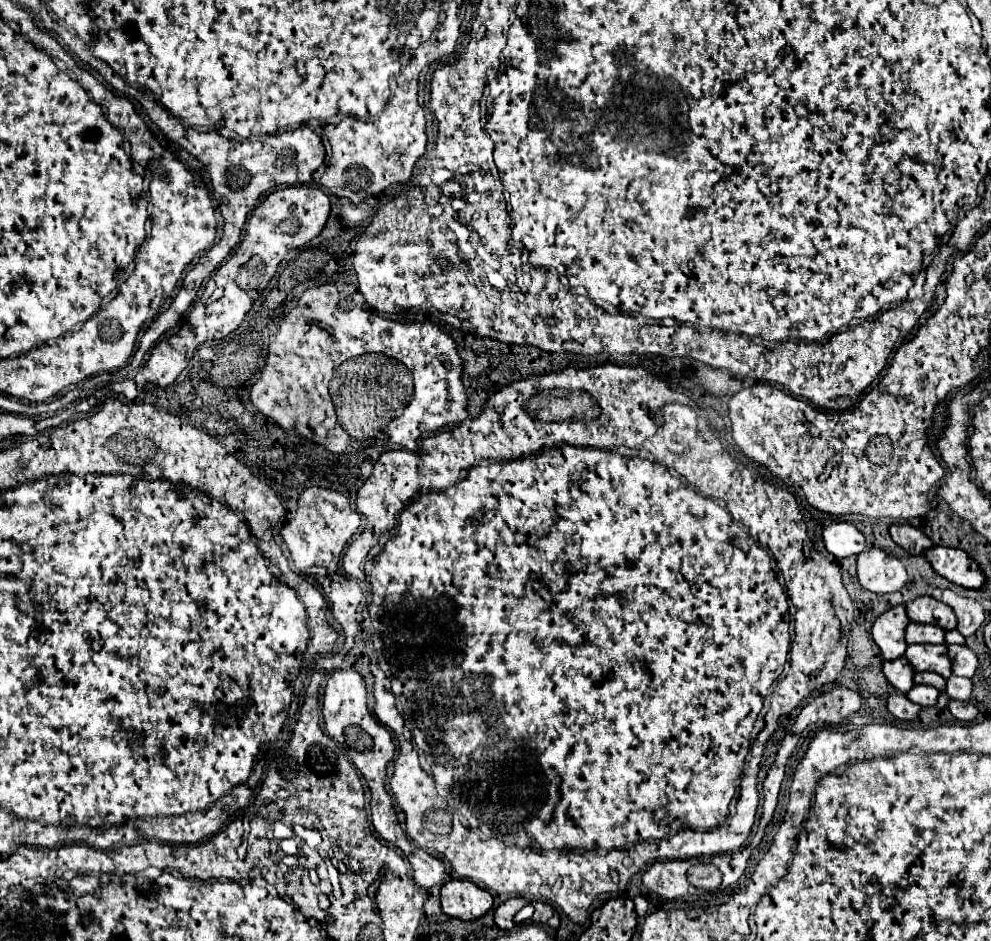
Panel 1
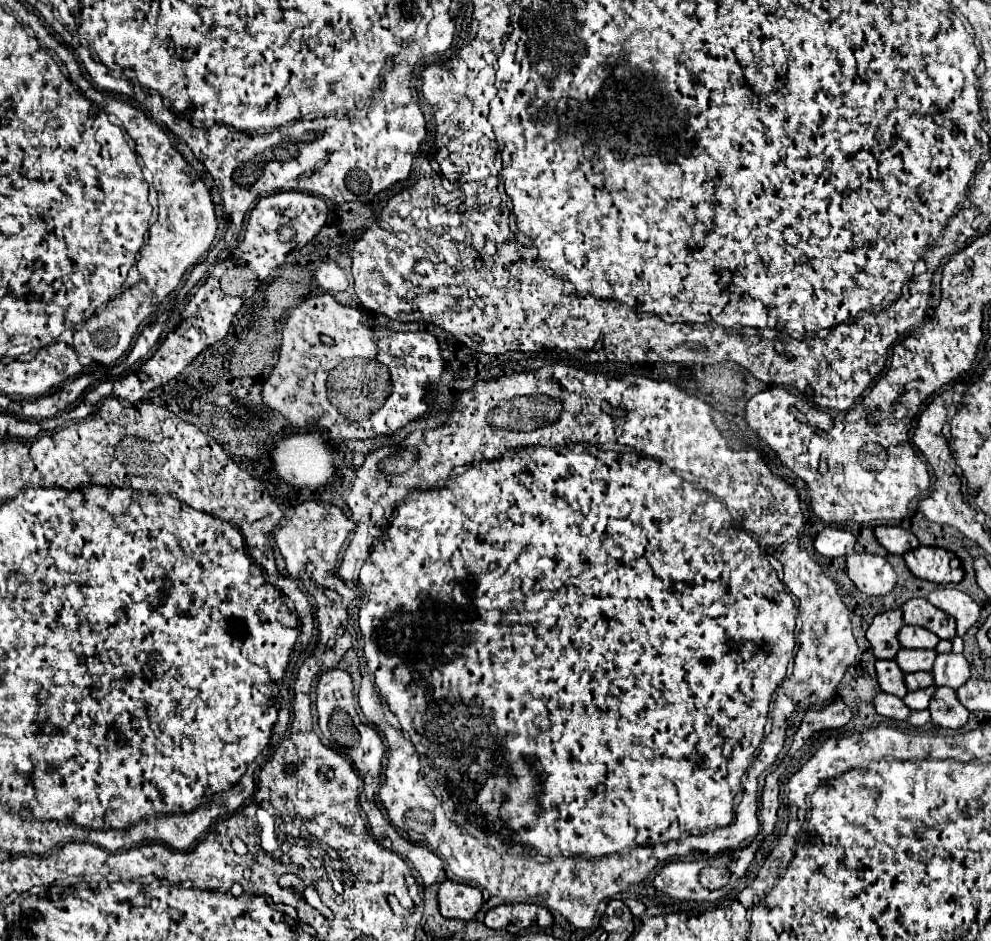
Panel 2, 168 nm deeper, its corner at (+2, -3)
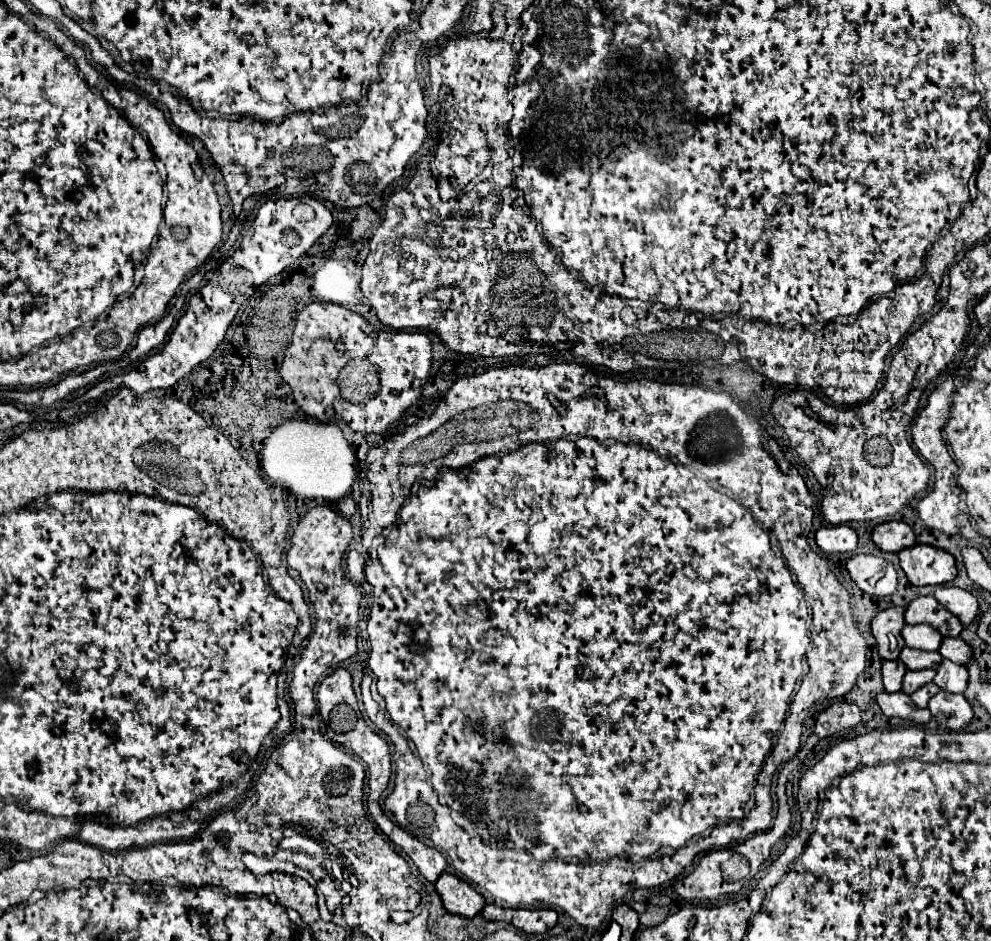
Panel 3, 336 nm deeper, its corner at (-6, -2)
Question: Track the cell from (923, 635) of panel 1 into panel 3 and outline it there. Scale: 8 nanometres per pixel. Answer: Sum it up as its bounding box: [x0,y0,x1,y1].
[901,624,941,650]

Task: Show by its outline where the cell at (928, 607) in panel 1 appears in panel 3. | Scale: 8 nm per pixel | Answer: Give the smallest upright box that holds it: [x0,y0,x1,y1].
[905,596,963,636]

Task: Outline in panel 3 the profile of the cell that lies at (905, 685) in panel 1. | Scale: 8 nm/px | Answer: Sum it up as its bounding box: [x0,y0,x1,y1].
[881,660,907,692]

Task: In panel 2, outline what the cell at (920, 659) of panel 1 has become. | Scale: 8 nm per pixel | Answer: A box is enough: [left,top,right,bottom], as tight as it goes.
[895,649,937,673]

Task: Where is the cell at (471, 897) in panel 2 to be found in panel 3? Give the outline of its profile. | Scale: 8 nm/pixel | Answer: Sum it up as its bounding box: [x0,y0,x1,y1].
[435,872,485,918]

